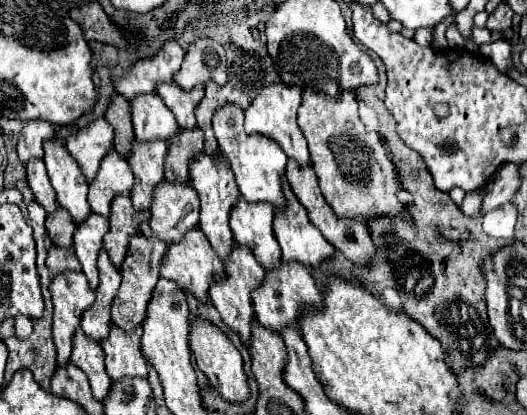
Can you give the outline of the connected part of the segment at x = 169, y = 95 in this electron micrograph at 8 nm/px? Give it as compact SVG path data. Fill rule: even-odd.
M157 84L157 94L163 98L167 108L175 114L175 120L181 128L193 128L195 122L195 106L203 98L203 88L193 88L193 92L185 92L177 88L177 84Z

